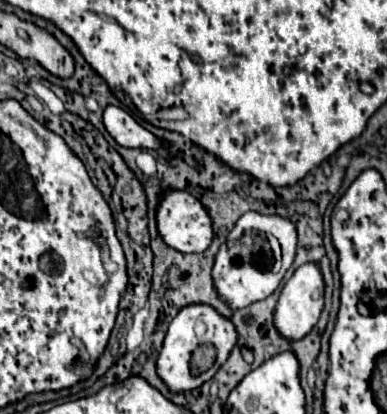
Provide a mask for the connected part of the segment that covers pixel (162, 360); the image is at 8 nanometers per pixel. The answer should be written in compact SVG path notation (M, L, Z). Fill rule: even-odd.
M194 304L194 306L186 306L178 312L178 316L172 320L168 332L166 332L166 338L164 338L164 346L160 350L160 356L158 356L158 362L156 362L156 370L158 370L158 376L162 378L162 382L174 392L174 394L182 394L182 392L188 392L188 390L194 390L194 388L200 388L204 382L208 382L216 372L218 368L226 362L230 350L234 348L236 344L236 330L232 326L232 322L228 322L226 318L222 318L220 314L216 314L216 310L212 310L210 306L206 304ZM200 344L212 344L216 350L218 350L218 358L216 358L216 364L204 372L202 376L194 378L190 374L190 368L188 368L188 362L190 362L190 356L192 352L200 346Z

